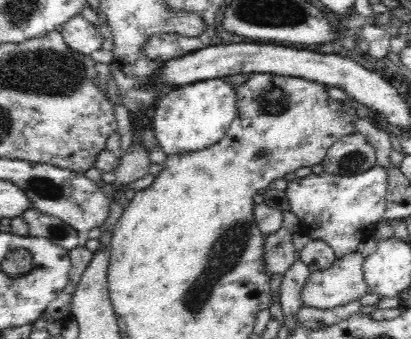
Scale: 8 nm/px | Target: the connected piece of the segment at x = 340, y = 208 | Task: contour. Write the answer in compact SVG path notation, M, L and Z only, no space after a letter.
M375 165L360 175L333 175L323 172L296 178L285 190L291 212L299 218L310 238L319 238L333 248L336 259L357 252L357 245L368 237L361 233L373 230L385 213L388 174L381 165Z

